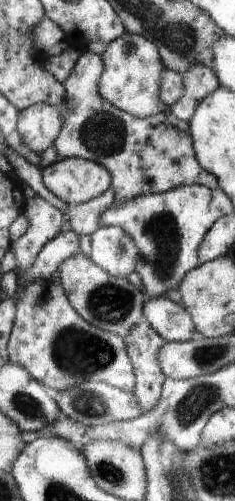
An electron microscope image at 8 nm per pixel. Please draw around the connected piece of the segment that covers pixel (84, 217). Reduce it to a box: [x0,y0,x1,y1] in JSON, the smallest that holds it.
[66,187,116,237]

